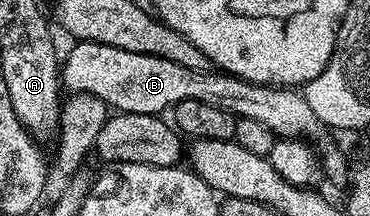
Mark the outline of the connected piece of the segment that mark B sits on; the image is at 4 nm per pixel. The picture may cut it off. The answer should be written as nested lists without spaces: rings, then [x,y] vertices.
[[[77,41],[73,46],[76,47],[69,52],[68,59],[65,57],[62,62],[63,89],[100,97],[109,108],[121,114],[138,112],[160,116],[182,100],[202,100],[202,104],[214,104],[214,108],[222,108],[227,114],[259,120],[274,131],[277,139],[312,140],[322,130],[318,116],[314,116],[314,108],[310,108],[303,93],[295,89],[260,86],[257,82],[247,82],[245,78],[223,72],[182,68],[182,64],[158,56],[126,52],[97,42]]]

